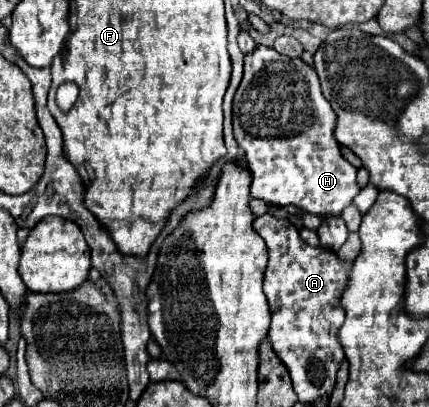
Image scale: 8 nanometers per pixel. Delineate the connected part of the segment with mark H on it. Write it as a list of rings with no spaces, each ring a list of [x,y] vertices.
[[[257,45],[245,55],[245,71],[241,85],[233,97],[233,135],[245,151],[247,169],[253,177],[251,197],[263,199],[269,205],[295,205],[319,217],[341,215],[341,211],[361,191],[357,185],[357,169],[339,153],[339,143],[333,137],[335,113],[319,89],[319,77],[301,59],[291,59],[277,53],[273,47]]]

